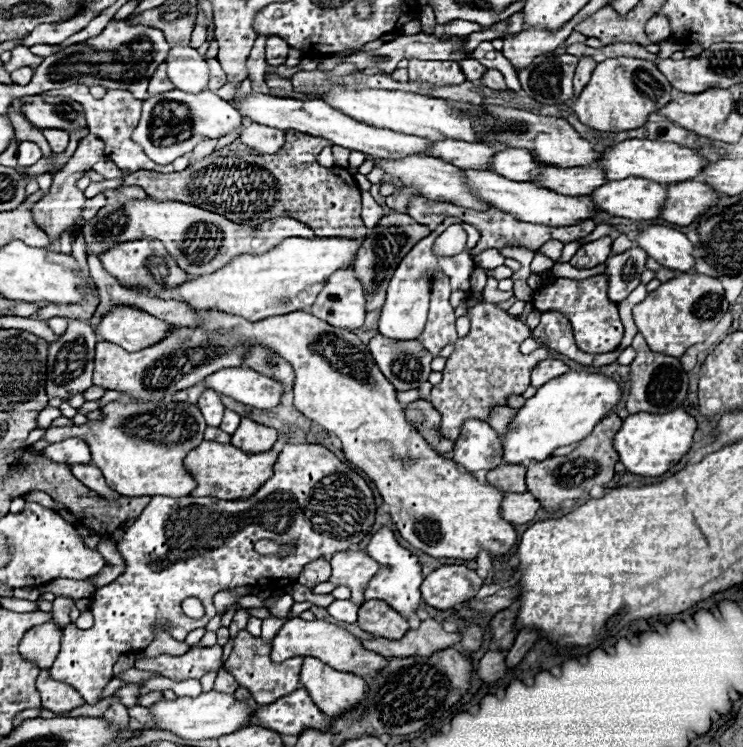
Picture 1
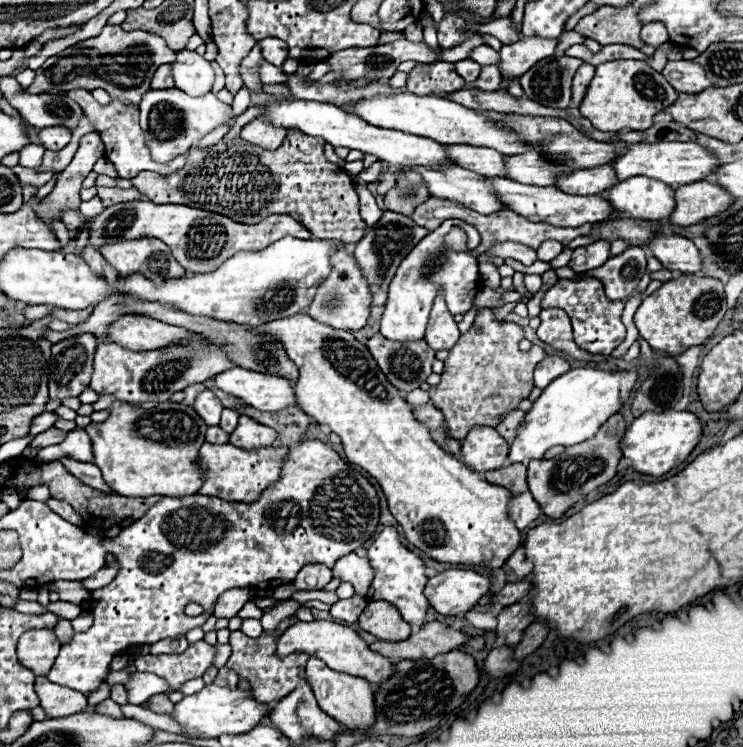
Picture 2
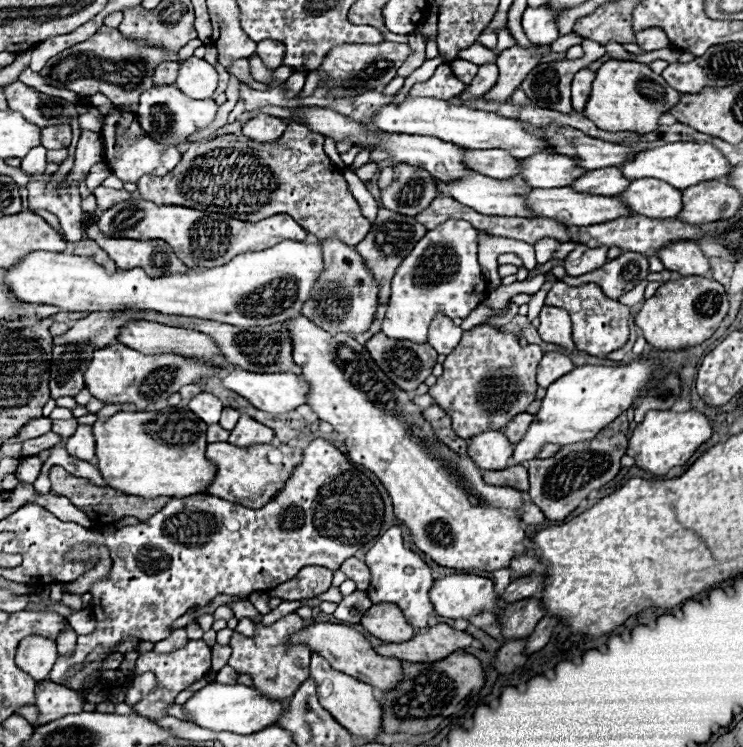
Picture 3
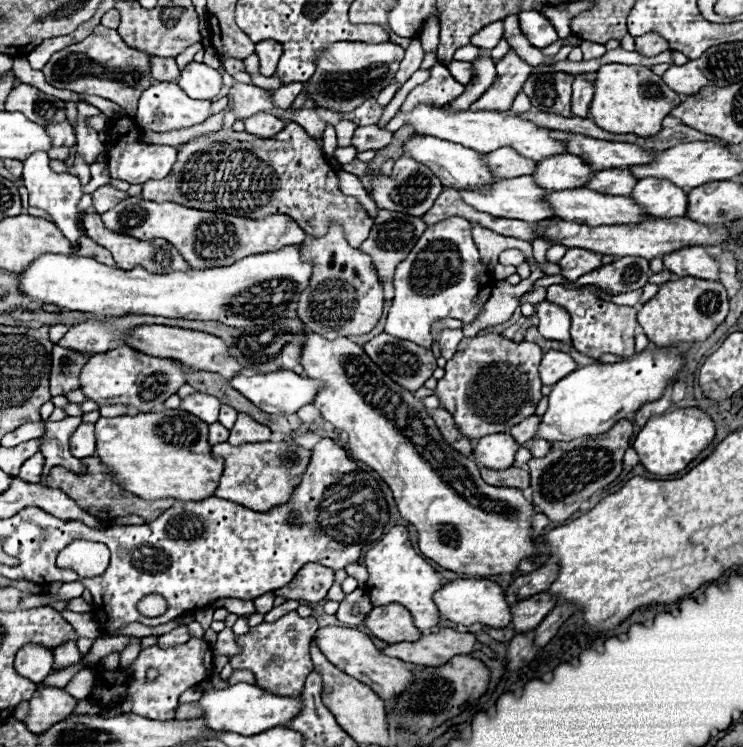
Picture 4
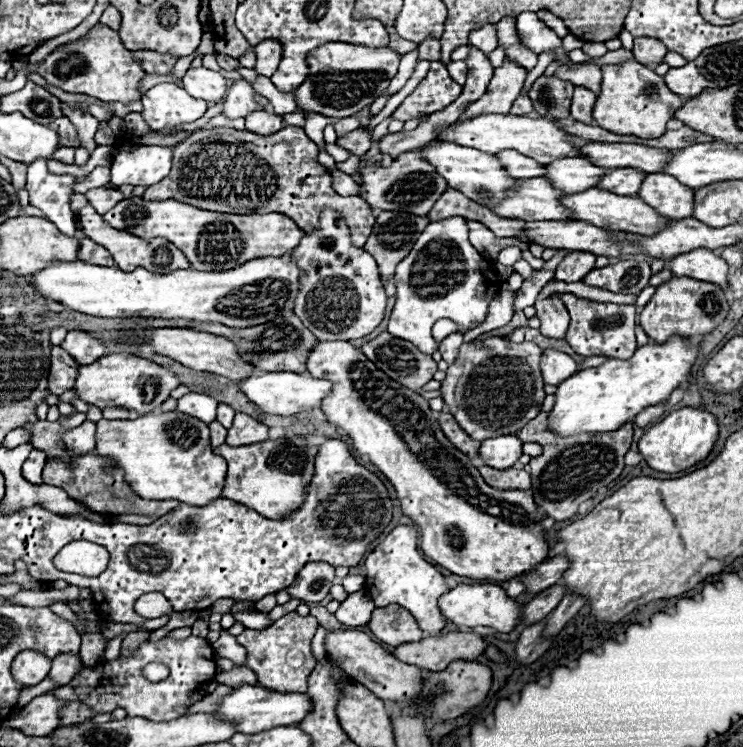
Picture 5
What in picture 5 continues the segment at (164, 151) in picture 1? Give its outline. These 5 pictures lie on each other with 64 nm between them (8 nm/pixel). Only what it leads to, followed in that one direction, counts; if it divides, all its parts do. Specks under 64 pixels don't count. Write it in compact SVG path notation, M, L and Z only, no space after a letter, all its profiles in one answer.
M164 82L156 84L141 97L142 118L152 130L190 124L204 116L208 102L192 98L184 88Z

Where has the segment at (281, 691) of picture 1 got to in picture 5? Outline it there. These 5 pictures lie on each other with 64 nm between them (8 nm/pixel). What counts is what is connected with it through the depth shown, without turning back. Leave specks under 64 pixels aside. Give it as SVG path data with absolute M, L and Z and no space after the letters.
M290 612L280 620L272 622L272 626L264 630L244 630L238 636L238 644L246 648L244 666L254 670L260 686L268 686L270 690L306 690L306 680L316 666L316 660L310 652L310 642L316 634L318 622L314 616L300 616Z

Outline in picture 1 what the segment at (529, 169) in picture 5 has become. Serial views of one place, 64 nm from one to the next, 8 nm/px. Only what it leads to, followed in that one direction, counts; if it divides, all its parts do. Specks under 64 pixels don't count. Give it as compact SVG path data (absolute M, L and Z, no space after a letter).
M436 140L428 146L428 156L444 158L444 162L452 162L460 168L476 168L488 170L488 160L492 158L494 150L482 142L464 142L464 140Z

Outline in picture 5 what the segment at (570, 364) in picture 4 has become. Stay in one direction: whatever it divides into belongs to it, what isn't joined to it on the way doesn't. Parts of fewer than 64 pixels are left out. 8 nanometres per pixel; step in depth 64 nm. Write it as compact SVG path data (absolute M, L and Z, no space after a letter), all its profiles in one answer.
M544 350L540 370L546 384L556 386L558 382L564 382L564 378L572 376L576 372L578 364L572 360L572 356L558 352L558 350Z

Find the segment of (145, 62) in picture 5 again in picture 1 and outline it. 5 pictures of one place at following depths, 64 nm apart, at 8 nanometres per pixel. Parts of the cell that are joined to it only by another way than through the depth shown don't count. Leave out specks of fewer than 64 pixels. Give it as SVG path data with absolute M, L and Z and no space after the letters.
M160 64L158 70L156 70L156 74L150 78L148 94L162 94L162 92L166 92L166 90L174 90L174 86L172 86L172 82L170 82L168 76L166 76L166 66Z

